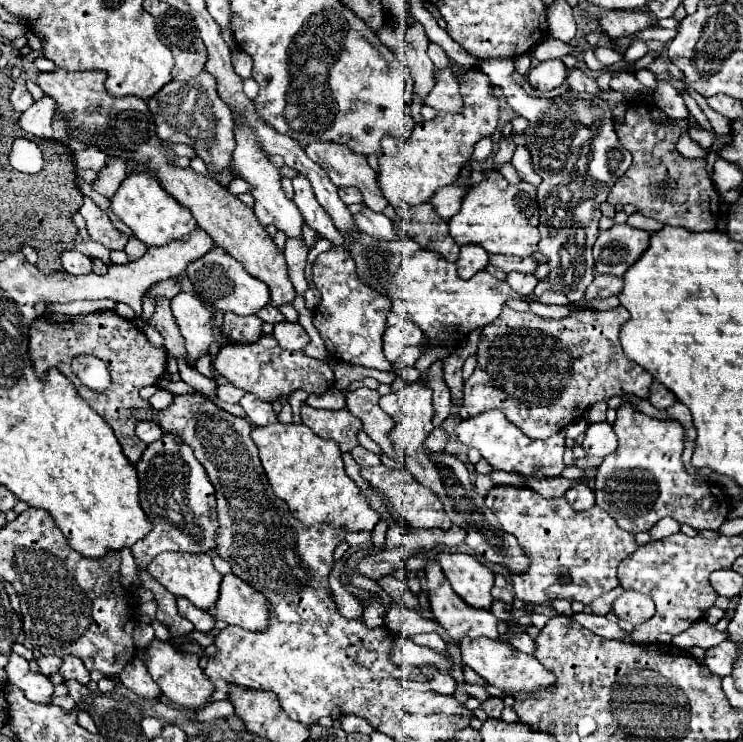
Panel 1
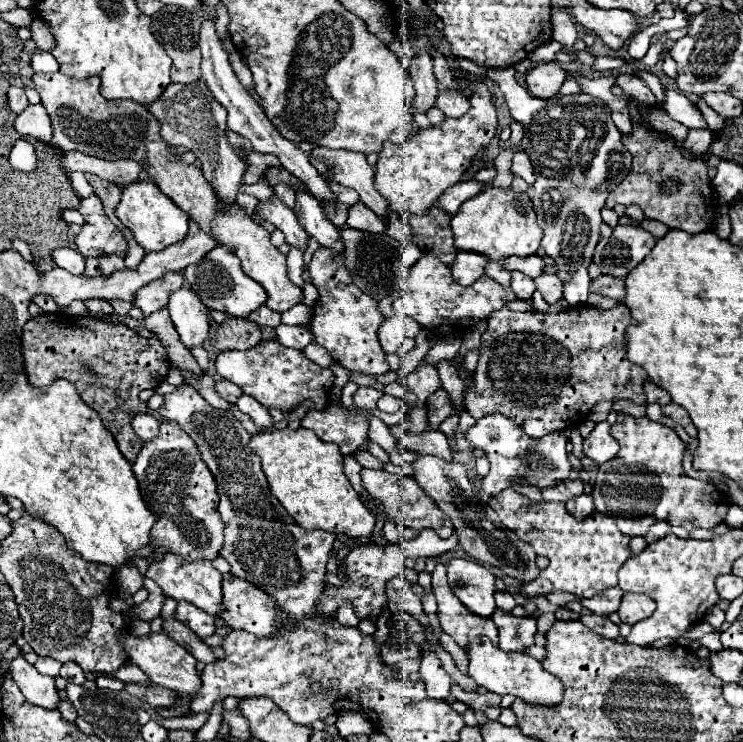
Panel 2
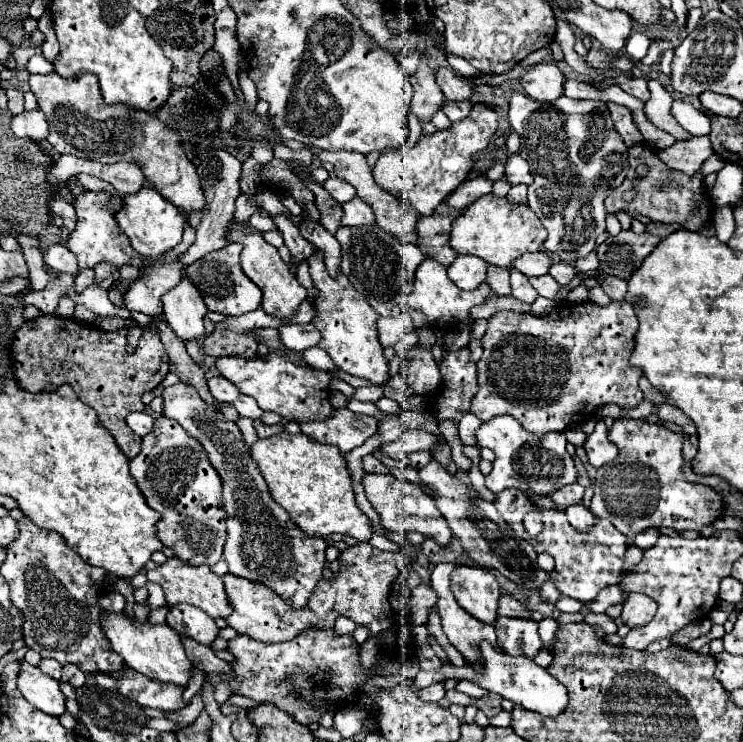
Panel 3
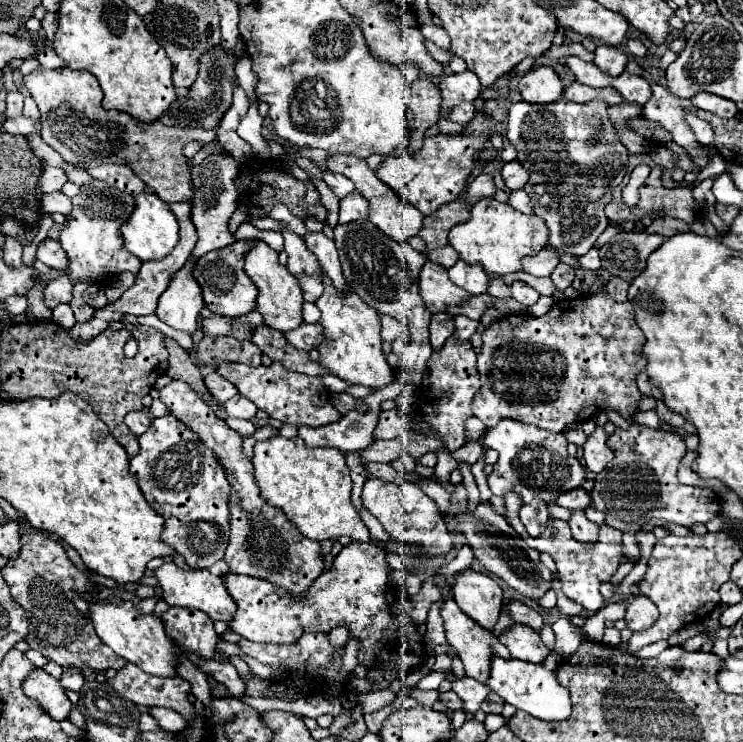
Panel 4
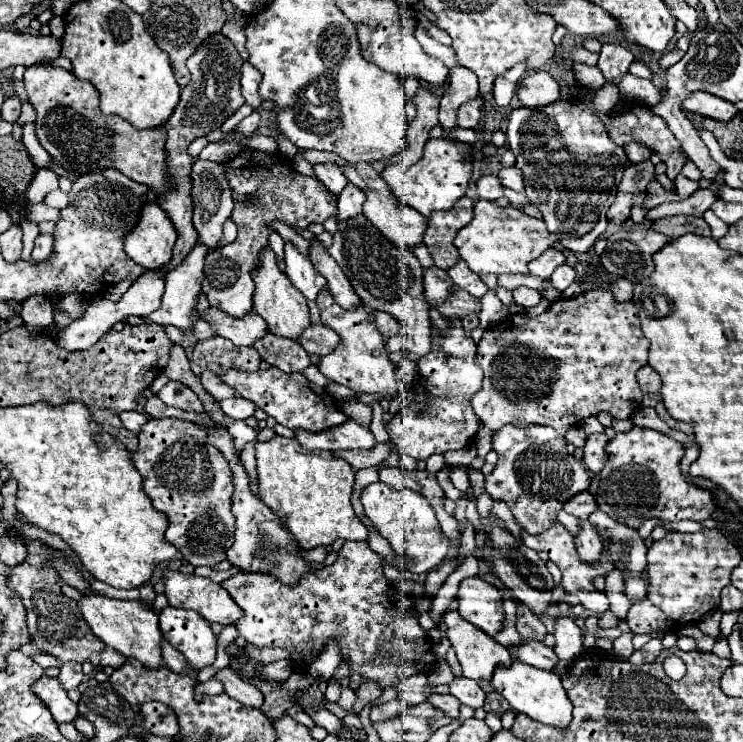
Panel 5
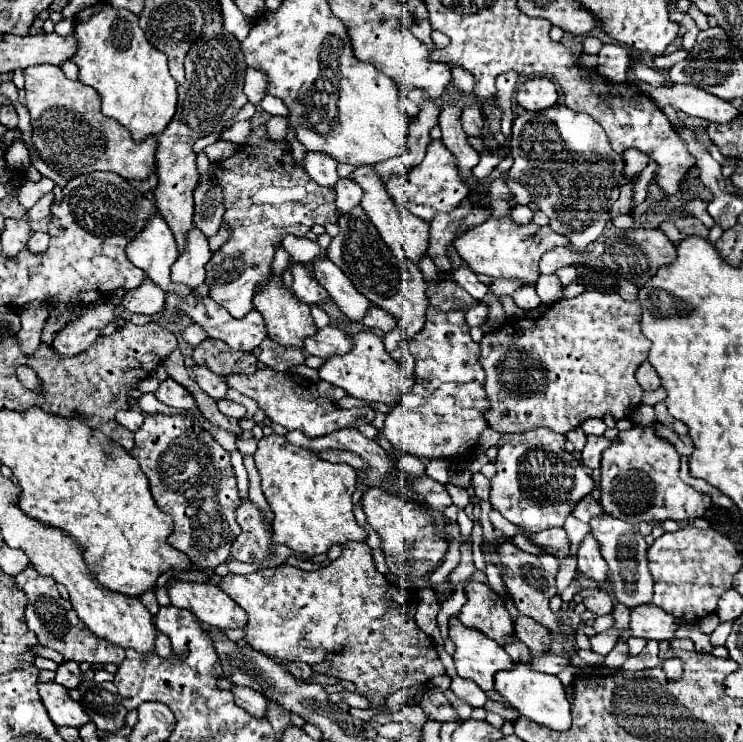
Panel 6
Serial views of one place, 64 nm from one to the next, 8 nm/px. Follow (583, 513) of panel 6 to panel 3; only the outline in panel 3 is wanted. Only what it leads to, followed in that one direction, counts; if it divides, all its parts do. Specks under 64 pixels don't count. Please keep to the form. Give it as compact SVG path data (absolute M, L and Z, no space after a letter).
M570 484L570 486L564 486L560 492L554 492L550 498L558 504L558 506L572 506L572 504L580 504L582 502L582 496L584 496L584 486L580 484Z

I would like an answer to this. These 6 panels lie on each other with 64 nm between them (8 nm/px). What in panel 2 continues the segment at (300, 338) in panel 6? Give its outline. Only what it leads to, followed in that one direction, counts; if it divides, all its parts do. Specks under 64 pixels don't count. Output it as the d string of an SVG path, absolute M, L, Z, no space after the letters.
M62 72L56 74L34 74L32 76L34 90L40 94L40 102L48 110L52 120L52 140L50 144L60 148L62 152L76 150L88 156L96 156L102 160L136 160L146 168L150 180L170 198L176 206L190 214L198 222L204 232L212 234L218 244L234 248L236 256L242 260L242 270L256 280L268 294L266 306L274 312L286 312L294 304L300 304L304 294L302 288L288 280L286 272L286 256L278 252L276 246L270 242L270 234L252 222L238 204L224 206L212 186L206 182L202 172L194 164L186 164L180 156L162 140L160 136L160 122L150 114L150 110L142 104L134 104L132 100L106 100L100 94L100 78L70 78Z

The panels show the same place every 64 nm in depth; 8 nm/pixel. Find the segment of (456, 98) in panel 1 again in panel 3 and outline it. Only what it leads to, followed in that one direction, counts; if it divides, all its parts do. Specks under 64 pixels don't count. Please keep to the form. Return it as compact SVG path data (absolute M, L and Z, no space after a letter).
M464 100L464 102L448 102L448 104L444 102L442 110L444 110L444 114L446 114L452 122L458 122L458 120L464 120L464 118L470 114L472 102L468 102L468 100Z

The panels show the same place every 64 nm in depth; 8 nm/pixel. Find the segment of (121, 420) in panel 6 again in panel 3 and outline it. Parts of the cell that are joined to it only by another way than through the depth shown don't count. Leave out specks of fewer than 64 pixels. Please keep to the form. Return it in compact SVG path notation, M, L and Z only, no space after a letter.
M132 412L128 418L126 418L126 424L130 426L130 430L134 434L138 434L140 438L146 436L148 432L152 432L152 426L154 426L154 418L146 412Z

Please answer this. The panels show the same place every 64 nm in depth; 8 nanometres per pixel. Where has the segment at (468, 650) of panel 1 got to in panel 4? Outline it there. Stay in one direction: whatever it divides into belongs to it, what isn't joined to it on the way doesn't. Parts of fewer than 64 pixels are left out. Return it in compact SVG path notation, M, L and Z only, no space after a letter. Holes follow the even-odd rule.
M492 658L492 674L486 682L490 690L494 690L498 696L504 698L504 702L512 704L518 710L528 712L530 716L546 722L562 722L570 718L572 704L568 690L562 688L556 680L556 674L546 670L544 666L532 664L532 662L522 662L522 660L502 660L502 658ZM449 670L449 673L431 671L420 680L418 688L421 690L436 690L440 683L446 680L450 674L453 675L451 670Z

